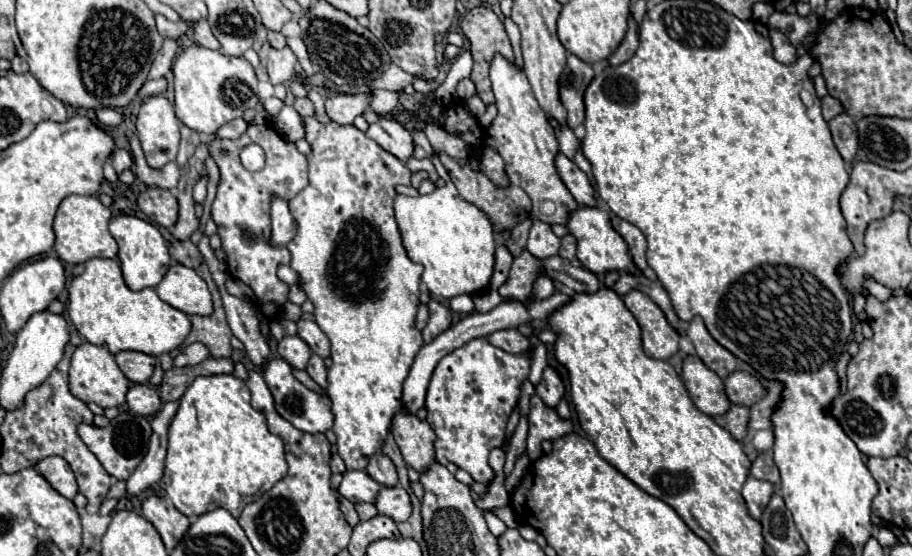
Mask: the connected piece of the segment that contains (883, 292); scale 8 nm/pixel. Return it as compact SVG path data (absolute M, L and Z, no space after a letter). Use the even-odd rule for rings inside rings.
M866 280L864 286L866 286L866 288L870 290L870 294L872 294L874 298L878 298L880 302L886 302L886 300L892 296L892 290L890 290L890 288L886 288L886 286L882 286L882 284L874 282L874 280Z

